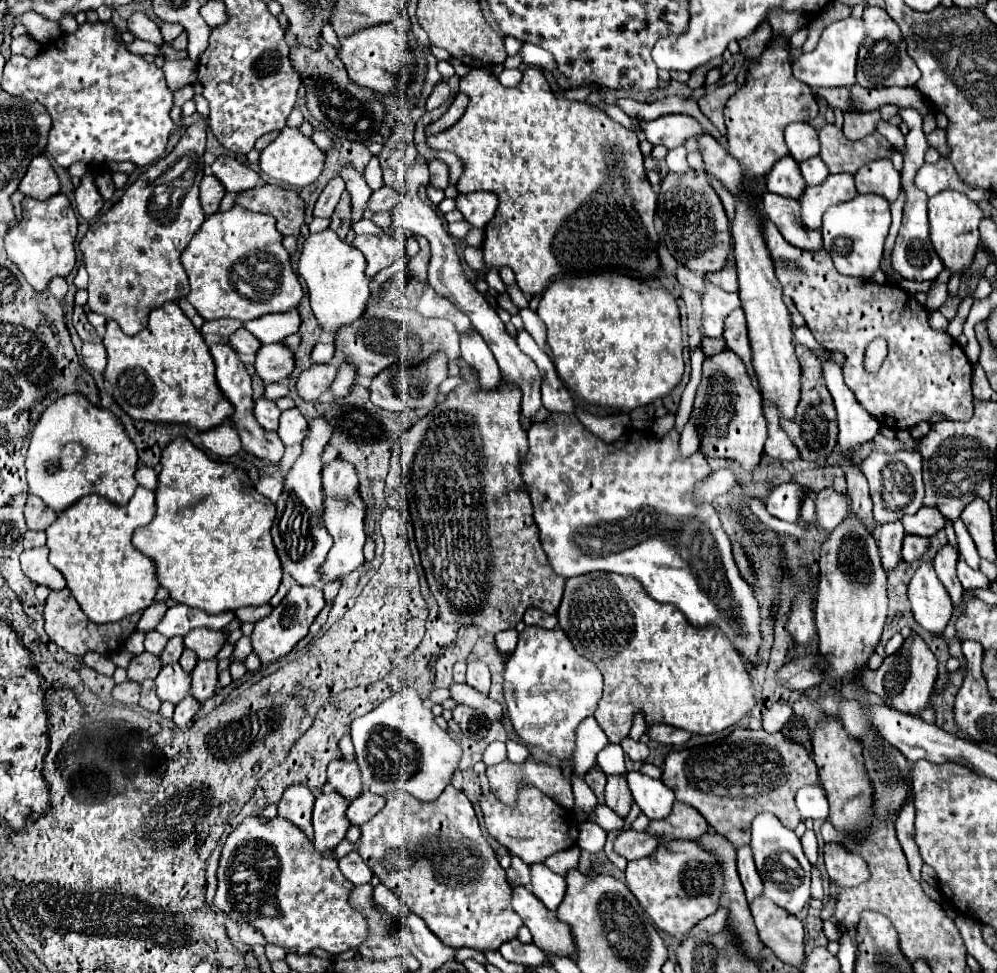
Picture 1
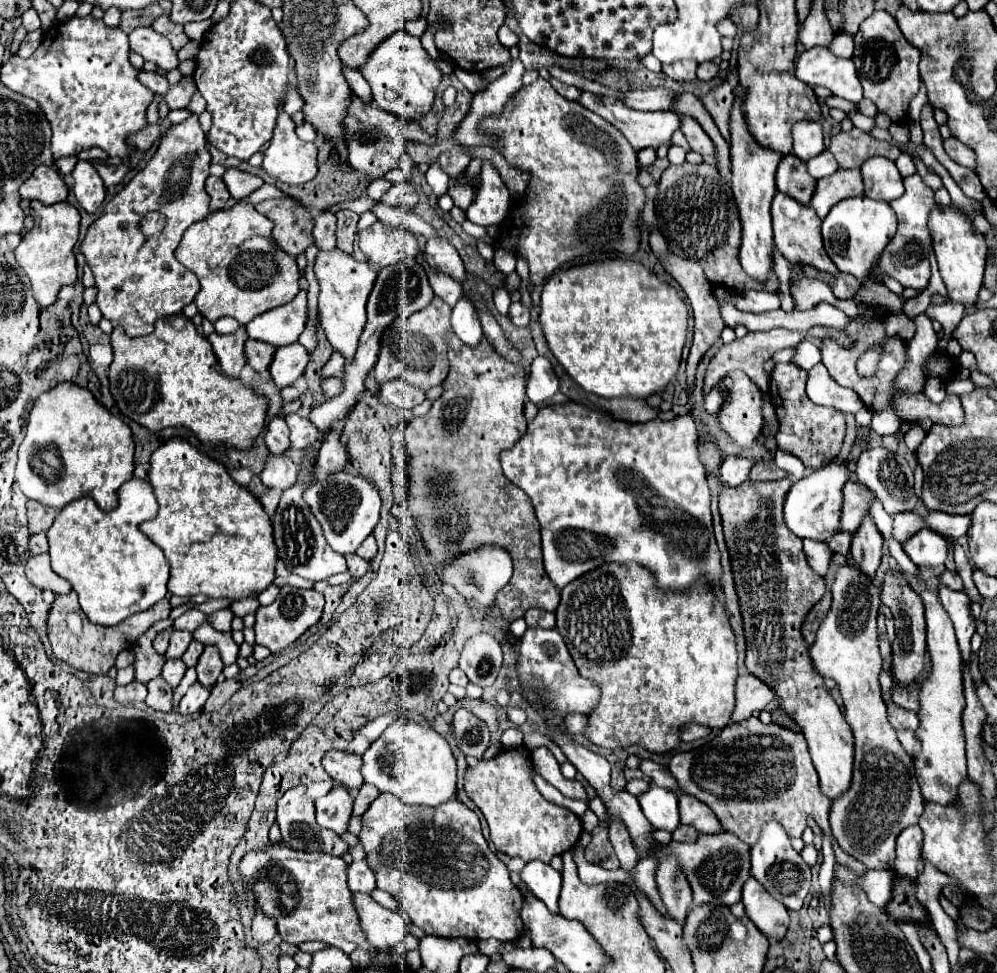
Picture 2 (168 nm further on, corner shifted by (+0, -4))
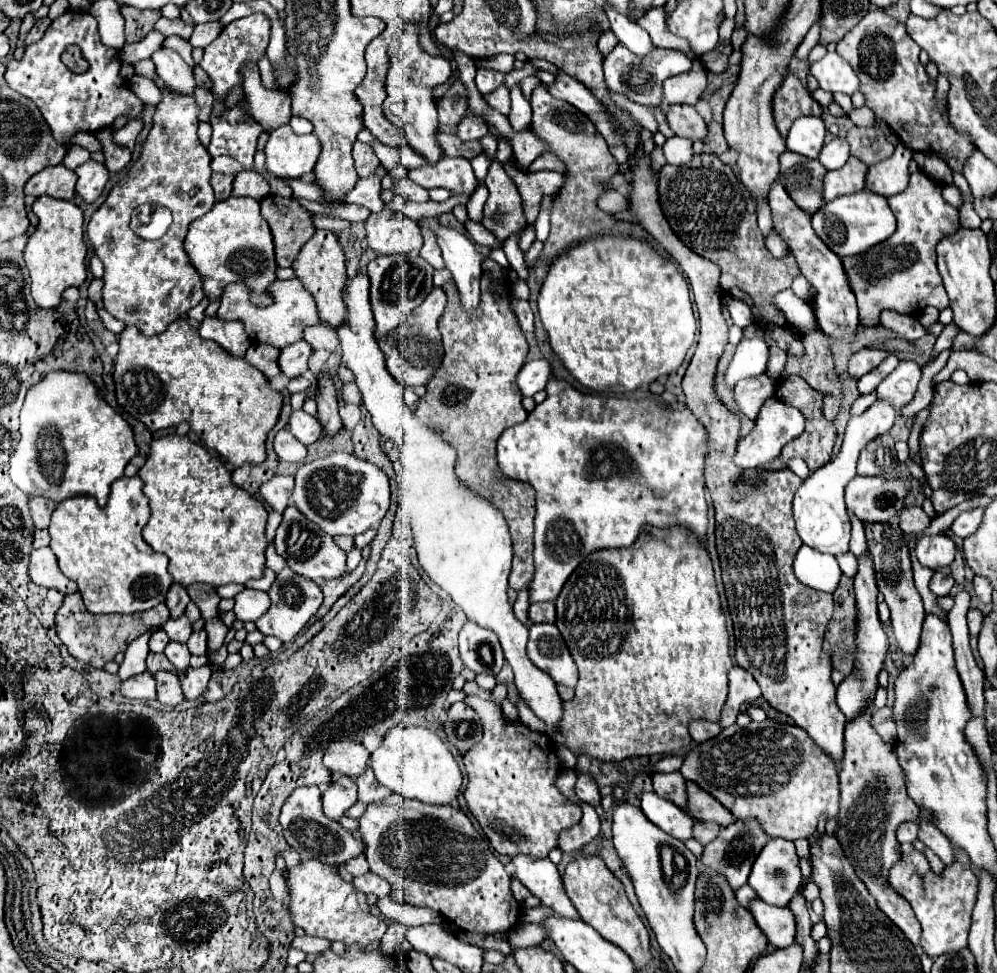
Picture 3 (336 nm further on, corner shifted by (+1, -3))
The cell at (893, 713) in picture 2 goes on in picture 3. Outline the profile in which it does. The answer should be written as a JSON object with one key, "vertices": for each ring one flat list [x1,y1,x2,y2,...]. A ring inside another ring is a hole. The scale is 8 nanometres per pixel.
{"vertices":[[882,707,872,711,872,727,878,731,884,743,894,743,896,741,896,725,892,721,892,709]]}

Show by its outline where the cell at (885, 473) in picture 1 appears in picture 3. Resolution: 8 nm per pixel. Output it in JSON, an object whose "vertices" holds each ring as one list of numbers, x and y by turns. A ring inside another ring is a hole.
{"vertices":[[884,433,876,439,872,439,864,449,860,451,856,471,858,475,878,475,884,479,896,477,896,451,894,451,894,439,890,433]]}

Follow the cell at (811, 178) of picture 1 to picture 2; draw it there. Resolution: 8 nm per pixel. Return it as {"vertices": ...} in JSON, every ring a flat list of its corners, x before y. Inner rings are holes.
{"vertices":[[829,150,821,152,819,156,815,156,813,160,807,162,807,170,809,174,819,180,819,178,825,178,825,176,831,176,833,172,837,172,837,162,833,162,833,156,829,154]]}

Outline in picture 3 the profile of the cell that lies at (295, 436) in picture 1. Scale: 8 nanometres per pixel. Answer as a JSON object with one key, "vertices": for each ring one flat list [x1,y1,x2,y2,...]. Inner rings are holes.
{"vertices":[[294,411,290,415,290,423,288,423,288,431,304,445,312,445,314,441,320,439,322,435,322,425,316,417,300,411]]}

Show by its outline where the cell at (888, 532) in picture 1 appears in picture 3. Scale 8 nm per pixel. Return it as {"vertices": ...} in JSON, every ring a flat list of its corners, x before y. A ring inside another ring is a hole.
{"vertices":[[908,507,900,513,900,529,904,533,920,535,930,525,930,517,924,513,922,507]]}

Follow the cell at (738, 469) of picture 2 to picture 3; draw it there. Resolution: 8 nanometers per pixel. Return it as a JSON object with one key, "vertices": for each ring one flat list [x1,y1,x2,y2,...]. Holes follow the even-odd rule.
{"vertices":[[770,397,770,399,764,403,760,415,756,417,754,429,752,429,746,437,740,439,734,461,736,461,736,465,740,465,740,467,744,467,744,469,760,467,760,465,776,459,776,457,780,455,782,447,784,447,786,443,790,443,792,439,800,437,802,431,804,431,804,415,802,415,796,407,782,403,778,397]]}

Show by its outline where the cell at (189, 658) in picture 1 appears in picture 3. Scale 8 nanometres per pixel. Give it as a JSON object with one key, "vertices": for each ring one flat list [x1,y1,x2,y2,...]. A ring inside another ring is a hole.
{"vertices":[[202,629,202,631,192,633,186,645,188,645,192,655,206,655,208,653,208,635,206,635,206,631]]}

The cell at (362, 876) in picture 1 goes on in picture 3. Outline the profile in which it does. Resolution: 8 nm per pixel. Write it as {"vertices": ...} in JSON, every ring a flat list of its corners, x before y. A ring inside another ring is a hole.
{"vertices":[[370,871,364,873,364,875,354,877,352,885,354,885,356,891,362,891,362,893,366,893,366,895,372,893,372,895,376,895,376,897,388,897,388,895,392,893,392,885,390,885,386,879,378,877,378,875,370,873]]}

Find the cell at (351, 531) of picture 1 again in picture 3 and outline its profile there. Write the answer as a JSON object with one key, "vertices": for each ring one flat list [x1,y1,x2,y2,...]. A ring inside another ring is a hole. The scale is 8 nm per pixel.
{"vertices":[[336,451,314,459,294,475,296,487,290,501,312,523,330,535,358,535,366,529,378,529,390,505,388,477,370,461,362,461,352,453]]}

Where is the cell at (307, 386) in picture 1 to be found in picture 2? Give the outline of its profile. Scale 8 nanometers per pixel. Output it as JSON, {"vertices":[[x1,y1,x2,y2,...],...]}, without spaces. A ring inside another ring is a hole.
{"vertices":[[323,378,321,380,321,390,325,398,331,398,333,394,341,392,341,380,339,378]]}

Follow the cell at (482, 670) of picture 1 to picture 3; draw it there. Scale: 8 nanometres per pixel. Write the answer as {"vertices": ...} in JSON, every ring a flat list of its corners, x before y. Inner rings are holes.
{"vertices":[[470,619,460,631,460,655,464,667,476,673,498,673,504,663,496,633,480,627]]}

